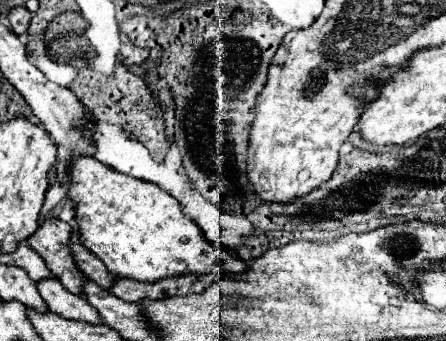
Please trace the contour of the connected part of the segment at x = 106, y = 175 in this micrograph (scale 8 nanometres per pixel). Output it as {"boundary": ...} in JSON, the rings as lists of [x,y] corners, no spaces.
{"boundary":[[[76,156],[68,168],[68,184],[68,198],[76,202],[80,244],[98,256],[114,276],[154,282],[174,274],[210,272],[226,260],[236,260],[210,244],[200,228],[182,214],[180,204],[152,182],[120,174],[92,156]]]}

